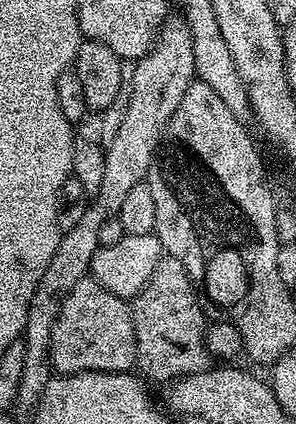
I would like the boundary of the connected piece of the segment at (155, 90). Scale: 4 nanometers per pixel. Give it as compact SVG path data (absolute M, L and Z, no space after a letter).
M171 17L159 29L159 34L147 54L135 64L132 83L126 92L127 107L123 109L123 120L113 143L105 147L105 174L101 180L101 189L90 196L85 213L81 213L81 221L73 225L73 229L62 232L59 236L57 253L53 253L53 261L41 273L41 281L37 281L37 289L33 289L33 301L29 301L29 313L23 326L21 341L25 345L25 365L21 369L21 385L17 389L16 404L21 408L38 408L39 398L47 382L53 378L51 366L51 334L53 325L61 313L61 305L65 305L65 297L69 297L69 289L77 285L77 281L88 278L91 270L91 258L99 246L99 233L105 221L116 218L124 204L125 197L131 192L133 185L144 182L147 170L151 168L159 144L163 141L163 133L167 130L173 113L177 113L177 105L181 105L181 97L185 97L185 89L196 78L193 61L193 41L182 17Z

